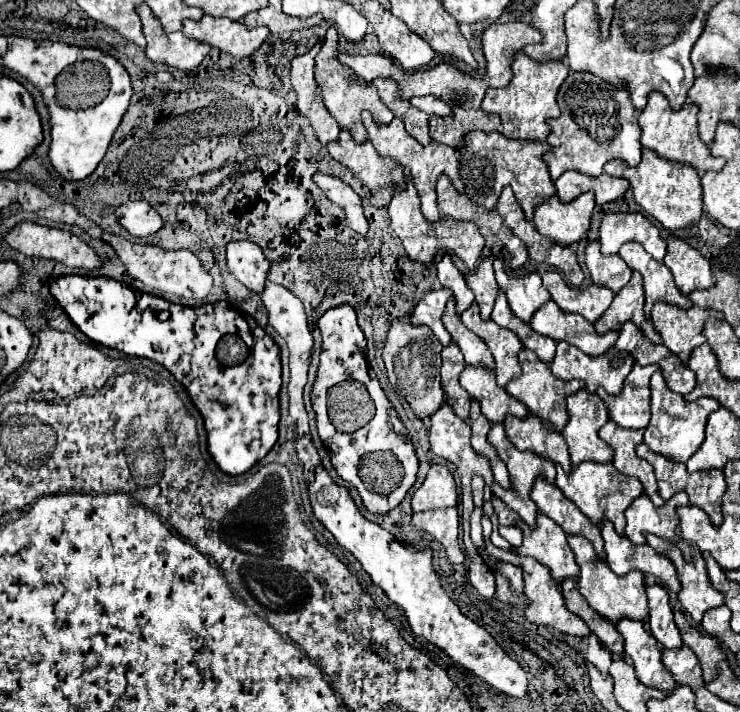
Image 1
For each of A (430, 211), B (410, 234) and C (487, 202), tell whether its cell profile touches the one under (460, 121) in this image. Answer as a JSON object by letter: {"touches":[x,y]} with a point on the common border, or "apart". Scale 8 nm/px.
{"A":{"touches":[444,144]},"B":"apart","C":{"touches":[476,130]}}

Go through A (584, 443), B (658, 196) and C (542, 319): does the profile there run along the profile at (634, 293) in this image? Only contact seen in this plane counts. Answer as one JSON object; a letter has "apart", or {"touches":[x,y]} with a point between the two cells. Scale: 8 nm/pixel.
{"A":"apart","B":"apart","C":{"touches":[603,333]}}

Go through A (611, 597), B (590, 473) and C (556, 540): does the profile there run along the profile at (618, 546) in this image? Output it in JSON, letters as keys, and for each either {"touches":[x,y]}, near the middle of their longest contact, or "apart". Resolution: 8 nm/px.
{"A":{"touches":[625,573]},"B":{"touches":[614,527]},"C":"apart"}

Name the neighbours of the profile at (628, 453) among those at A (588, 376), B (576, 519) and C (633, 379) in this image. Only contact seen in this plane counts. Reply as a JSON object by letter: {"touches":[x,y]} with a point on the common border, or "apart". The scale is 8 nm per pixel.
{"A":"apart","B":"apart","C":{"touches":[624,427]}}

